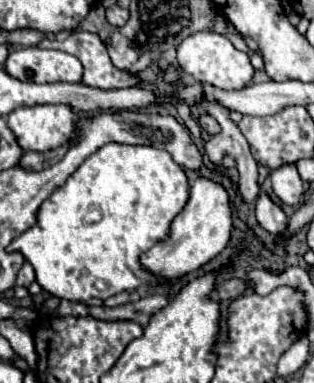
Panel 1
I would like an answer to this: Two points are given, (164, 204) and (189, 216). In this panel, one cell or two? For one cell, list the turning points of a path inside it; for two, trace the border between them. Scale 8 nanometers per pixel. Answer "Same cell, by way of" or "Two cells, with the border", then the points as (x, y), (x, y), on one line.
Two cells, with the border (157, 281), (157, 277), (142, 265), (140, 257), (156, 245), (156, 243), (169, 239), (174, 217), (182, 211), (188, 202), (191, 181)

